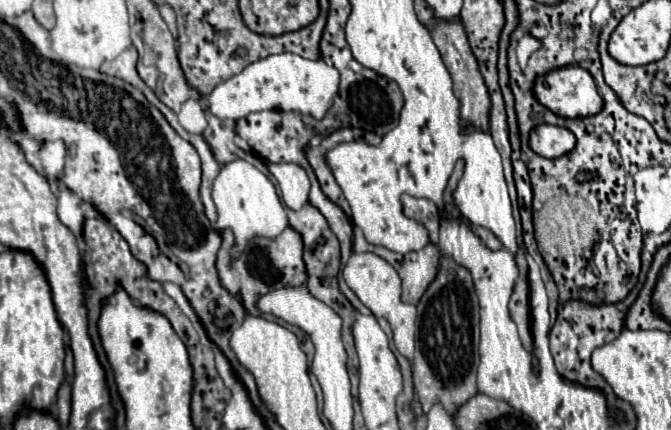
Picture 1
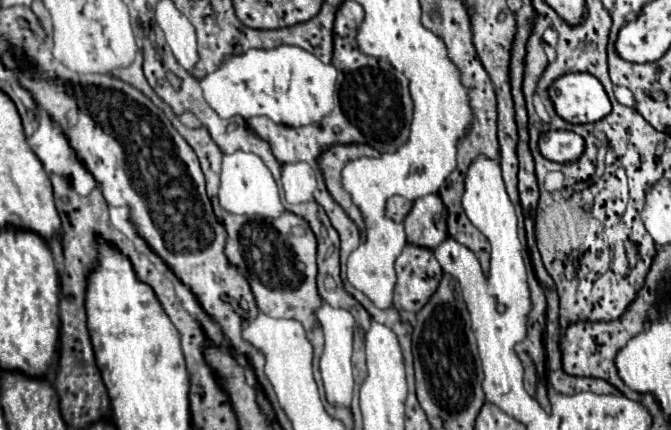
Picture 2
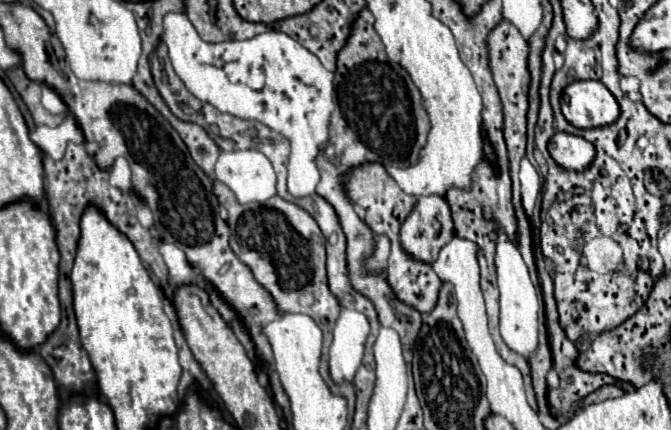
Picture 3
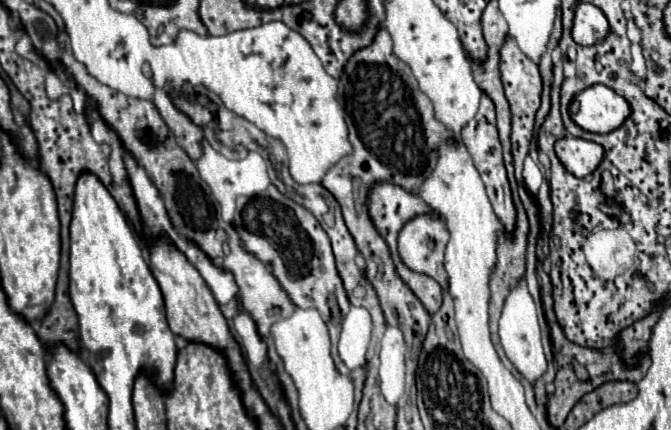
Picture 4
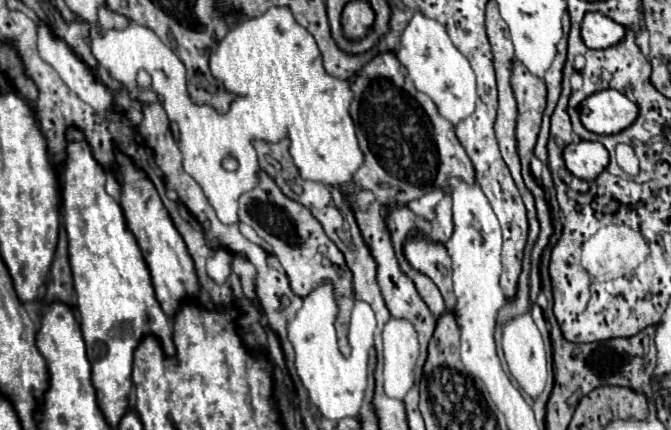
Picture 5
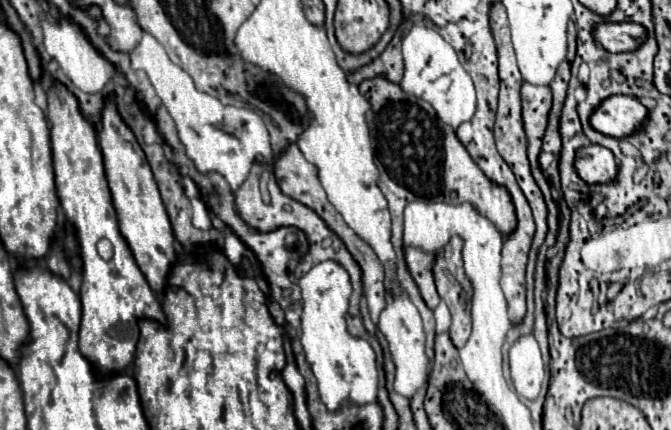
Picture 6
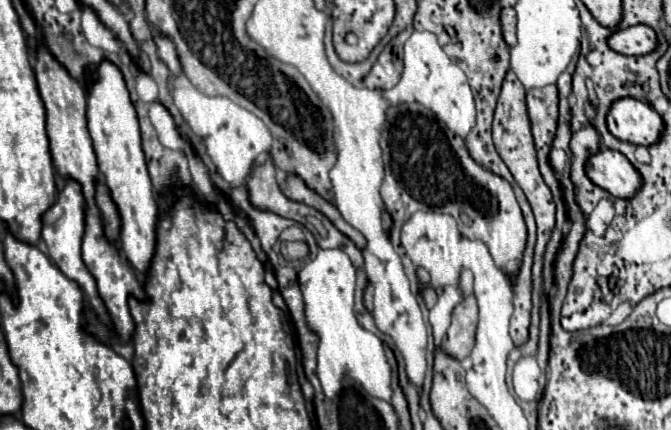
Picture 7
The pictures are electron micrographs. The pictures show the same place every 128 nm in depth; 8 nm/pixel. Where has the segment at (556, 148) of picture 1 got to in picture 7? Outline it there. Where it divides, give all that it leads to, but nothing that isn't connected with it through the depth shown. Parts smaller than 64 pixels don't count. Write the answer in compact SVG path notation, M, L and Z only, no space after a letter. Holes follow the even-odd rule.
M598 150L586 162L588 178L616 198L630 198L640 188L640 174L616 150Z

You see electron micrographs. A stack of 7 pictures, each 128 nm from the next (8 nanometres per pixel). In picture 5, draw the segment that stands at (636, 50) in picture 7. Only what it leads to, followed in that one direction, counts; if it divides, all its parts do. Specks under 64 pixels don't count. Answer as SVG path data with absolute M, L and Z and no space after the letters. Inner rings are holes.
M586 12L580 34L586 48L608 48L624 38L624 26L600 12Z

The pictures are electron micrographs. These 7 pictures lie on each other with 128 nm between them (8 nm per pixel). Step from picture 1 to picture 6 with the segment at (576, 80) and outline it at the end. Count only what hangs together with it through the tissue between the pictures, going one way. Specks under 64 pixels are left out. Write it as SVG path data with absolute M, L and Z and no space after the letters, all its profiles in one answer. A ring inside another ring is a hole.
M616 94L600 102L600 106L590 116L590 126L612 138L626 138L636 132L648 110L632 96Z

